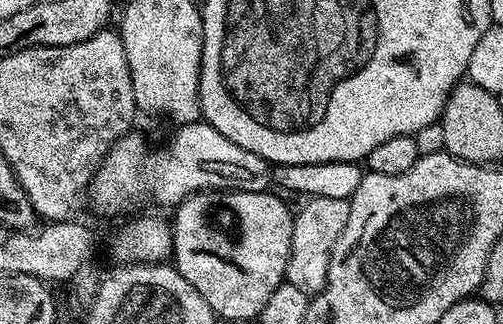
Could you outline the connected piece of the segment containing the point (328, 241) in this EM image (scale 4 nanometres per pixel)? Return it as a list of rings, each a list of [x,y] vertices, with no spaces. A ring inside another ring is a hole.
[[[310,197],[301,211],[292,215],[293,227],[289,233],[289,259],[285,265],[285,281],[306,292],[316,292],[324,285],[329,254],[333,251],[343,224],[347,224],[349,199]]]

